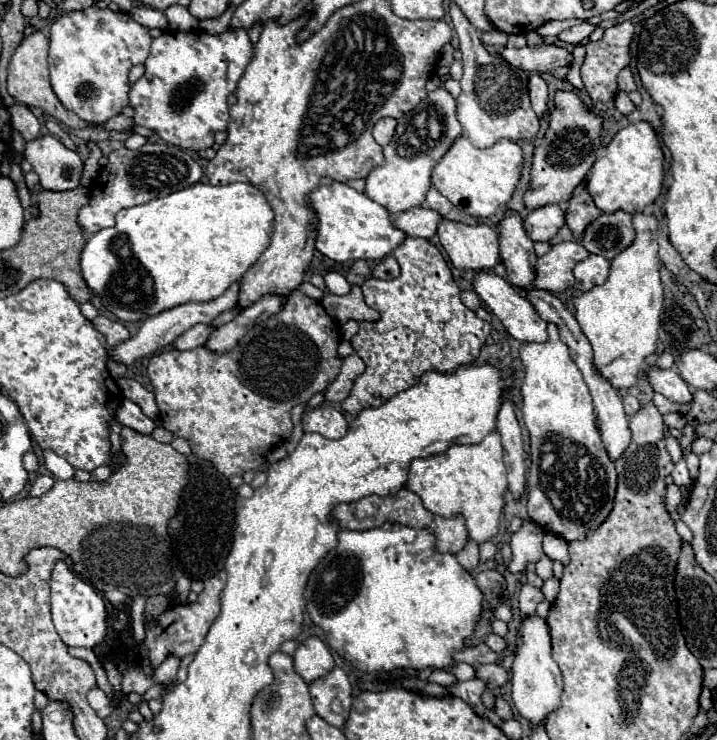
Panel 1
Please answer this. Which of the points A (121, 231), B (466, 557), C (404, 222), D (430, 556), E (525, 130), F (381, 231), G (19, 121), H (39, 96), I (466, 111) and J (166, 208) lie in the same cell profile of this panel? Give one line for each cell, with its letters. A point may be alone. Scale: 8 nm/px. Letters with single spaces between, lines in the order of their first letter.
A J
B
C
D
E I
F
G
H

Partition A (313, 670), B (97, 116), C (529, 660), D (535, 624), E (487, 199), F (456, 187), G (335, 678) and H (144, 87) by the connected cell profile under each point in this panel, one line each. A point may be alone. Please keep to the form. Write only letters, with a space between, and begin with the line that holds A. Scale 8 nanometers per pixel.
A
B
C D
E F
G
H

